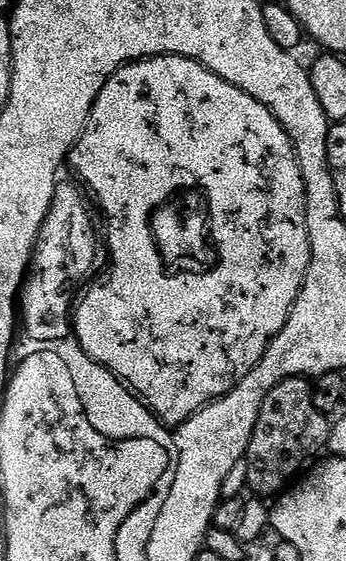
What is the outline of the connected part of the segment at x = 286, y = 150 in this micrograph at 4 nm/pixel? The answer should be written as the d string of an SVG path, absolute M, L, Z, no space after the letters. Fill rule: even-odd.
M171 55L132 61L110 76L106 86L94 100L92 111L88 115L86 125L82 128L82 134L78 136L78 142L75 143L68 161L71 166L74 164L74 169L78 172L79 179L77 180L87 190L90 188L94 192L99 207L106 212L104 245L105 248L106 245L110 248L110 270L86 294L85 292L81 294L82 302L79 300L74 309L76 335L84 351L88 351L93 361L100 363L108 371L112 371L122 384L130 385L136 391L146 393L146 397L150 397L150 405L155 409L156 415L164 418L163 425L167 427L182 425L206 405L228 395L238 386L240 379L244 379L244 375L248 375L248 371L252 371L252 367L260 363L272 339L282 330L284 323L288 323L288 315L302 289L310 266L310 236L306 226L306 188L304 179L300 175L298 157L294 154L294 144L290 142L290 137L281 123L274 118L272 111L264 107L264 103L240 91L240 87L220 79L220 75L208 71L199 61L193 61L191 57ZM187 191L200 191L205 204L213 210L213 220L215 217L216 220L222 221L222 229L214 233L214 241L218 244L218 266L208 270L207 273L174 273L169 277L166 274L167 262L162 260L162 253L154 241L152 218L163 205ZM122 204L130 205L130 213L122 213Z

